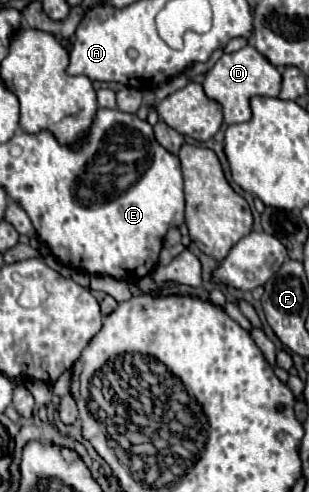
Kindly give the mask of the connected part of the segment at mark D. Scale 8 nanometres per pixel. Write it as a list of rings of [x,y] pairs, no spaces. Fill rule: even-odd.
[[[251,45],[235,51],[235,53],[225,53],[211,71],[207,71],[203,79],[203,89],[209,99],[221,105],[223,117],[227,125],[233,123],[243,123],[251,119],[251,109],[249,109],[249,99],[253,95],[265,95],[265,97],[277,97],[281,89],[281,73]]]

